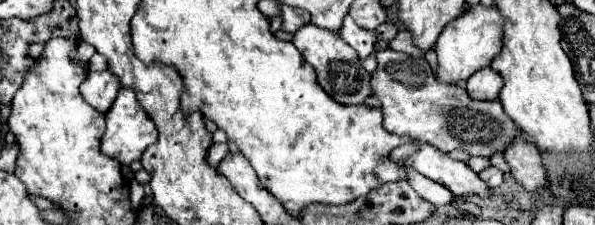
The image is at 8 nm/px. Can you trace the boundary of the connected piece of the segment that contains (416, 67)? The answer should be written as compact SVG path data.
M388 48L376 52L376 60L378 66L370 80L372 98L380 102L384 128L388 132L428 142L446 152L460 148L472 156L492 156L494 152L502 152L512 136L524 136L506 116L498 100L474 100L464 88L438 82L430 74L430 64L424 58L414 58Z

